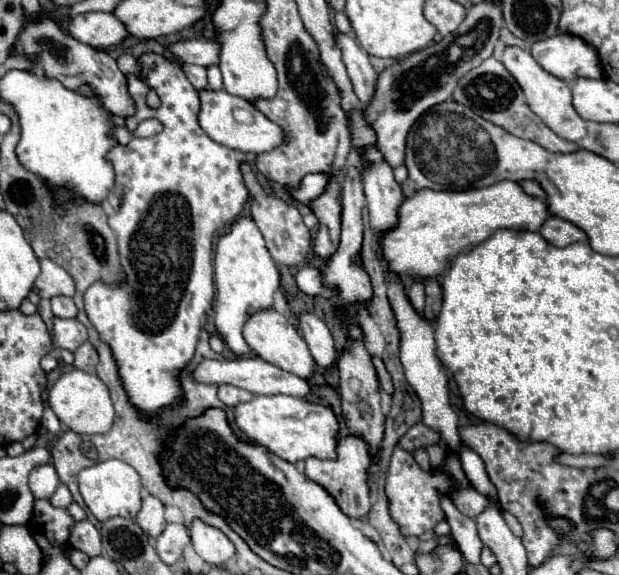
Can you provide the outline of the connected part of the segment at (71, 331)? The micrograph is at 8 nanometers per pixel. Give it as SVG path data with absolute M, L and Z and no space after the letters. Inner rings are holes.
M55 319L53 337L61 349L75 351L81 343L87 341L87 329L77 319Z

